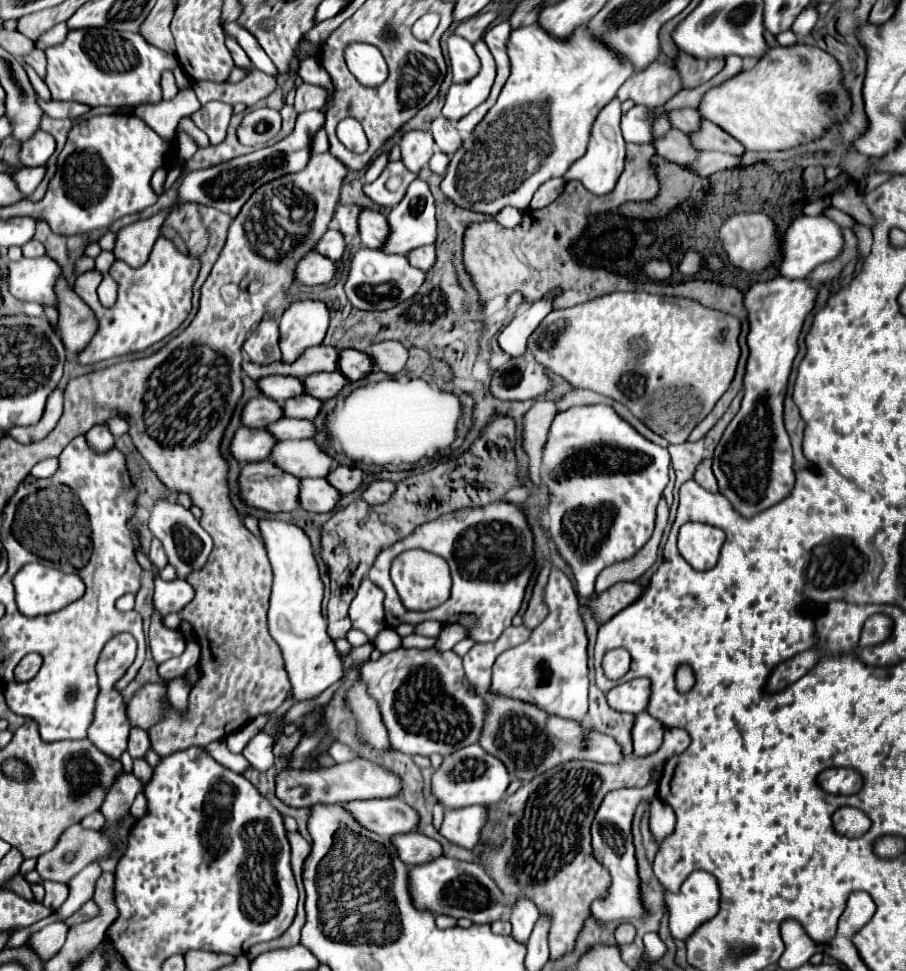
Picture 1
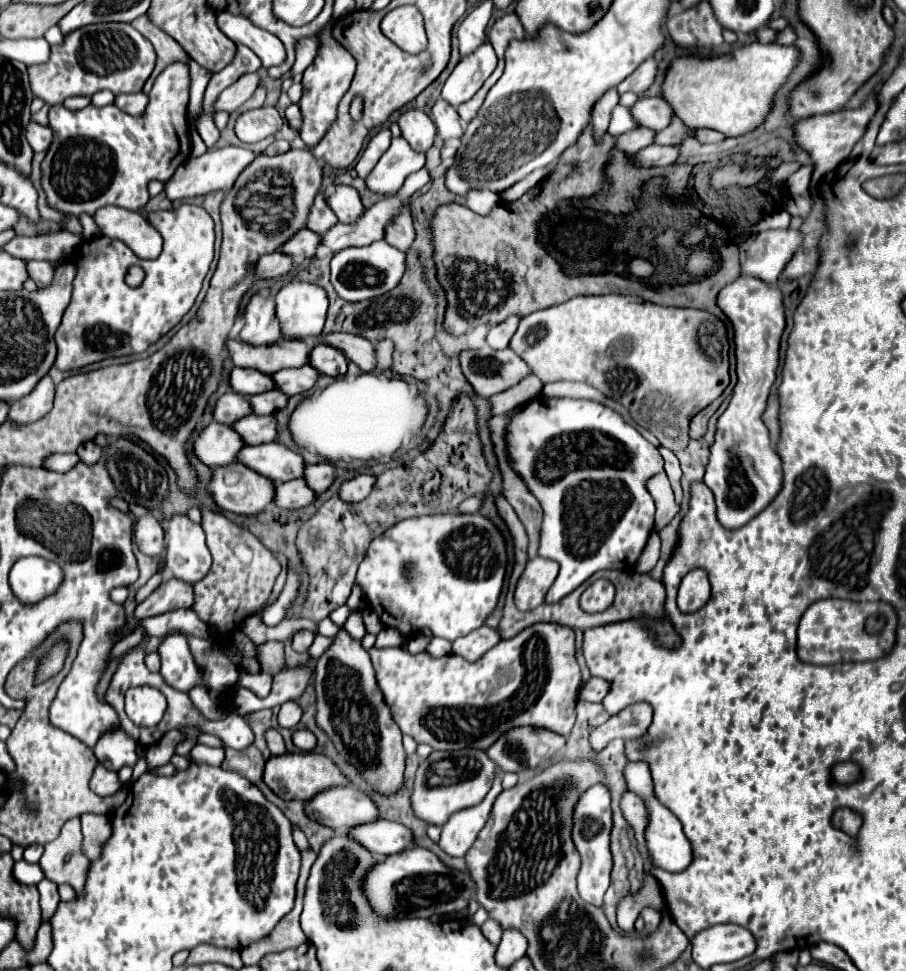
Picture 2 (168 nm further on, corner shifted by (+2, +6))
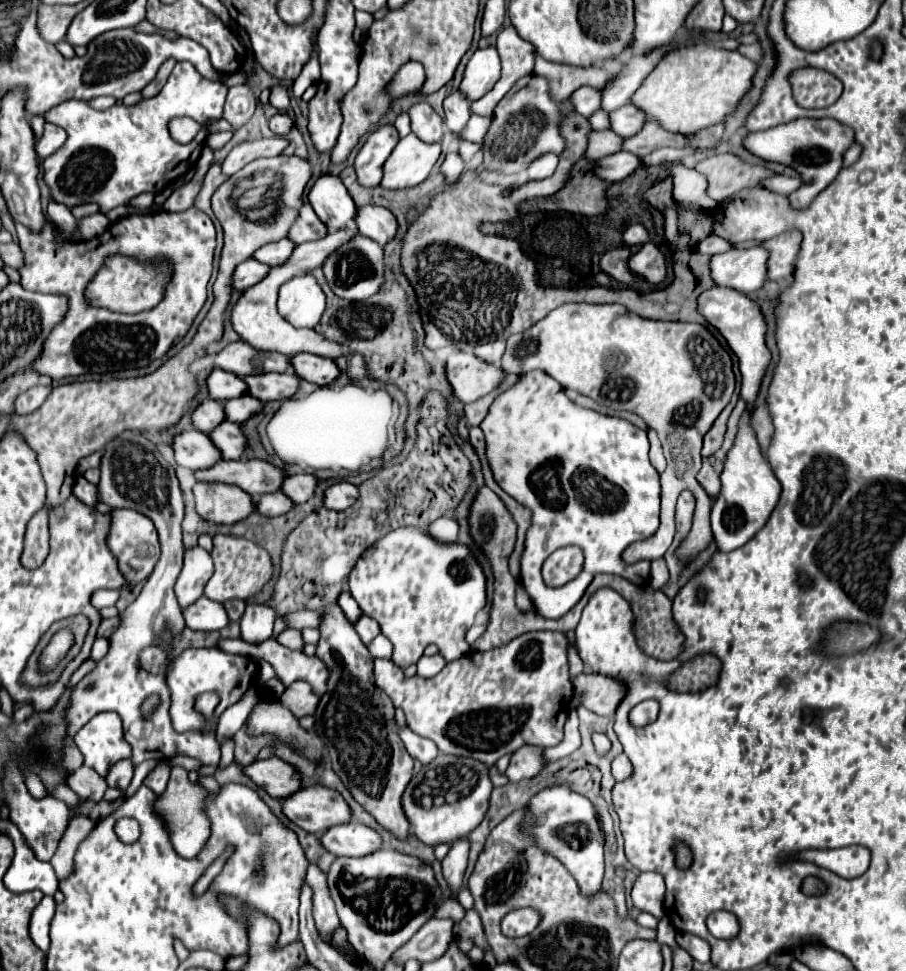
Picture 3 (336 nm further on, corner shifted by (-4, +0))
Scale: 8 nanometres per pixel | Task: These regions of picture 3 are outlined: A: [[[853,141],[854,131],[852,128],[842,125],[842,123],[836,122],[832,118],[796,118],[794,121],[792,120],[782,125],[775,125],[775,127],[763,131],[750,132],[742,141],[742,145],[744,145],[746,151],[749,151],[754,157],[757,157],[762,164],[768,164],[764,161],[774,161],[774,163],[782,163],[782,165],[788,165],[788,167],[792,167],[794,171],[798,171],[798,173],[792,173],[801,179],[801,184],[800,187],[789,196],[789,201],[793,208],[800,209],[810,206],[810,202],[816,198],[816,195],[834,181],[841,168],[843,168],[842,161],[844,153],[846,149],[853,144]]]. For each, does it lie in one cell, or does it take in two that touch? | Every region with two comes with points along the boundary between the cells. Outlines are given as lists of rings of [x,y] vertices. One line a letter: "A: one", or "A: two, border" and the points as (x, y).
A: one

